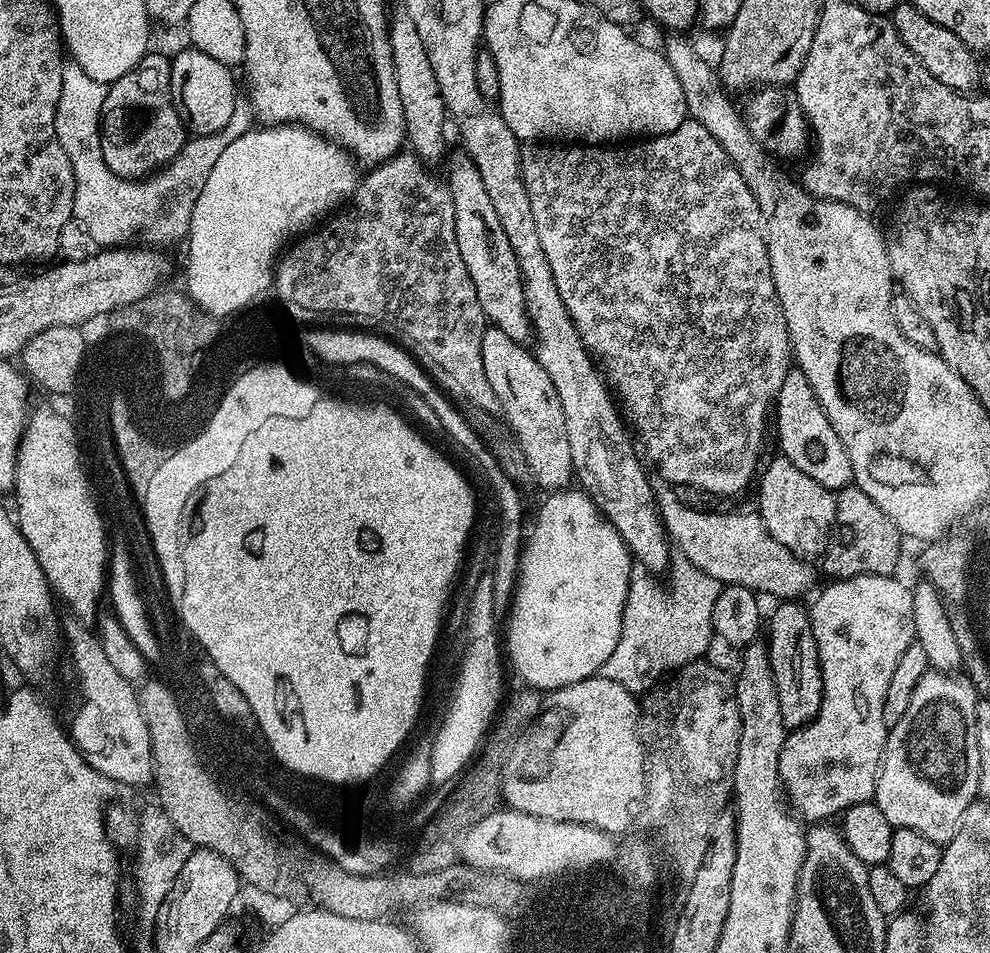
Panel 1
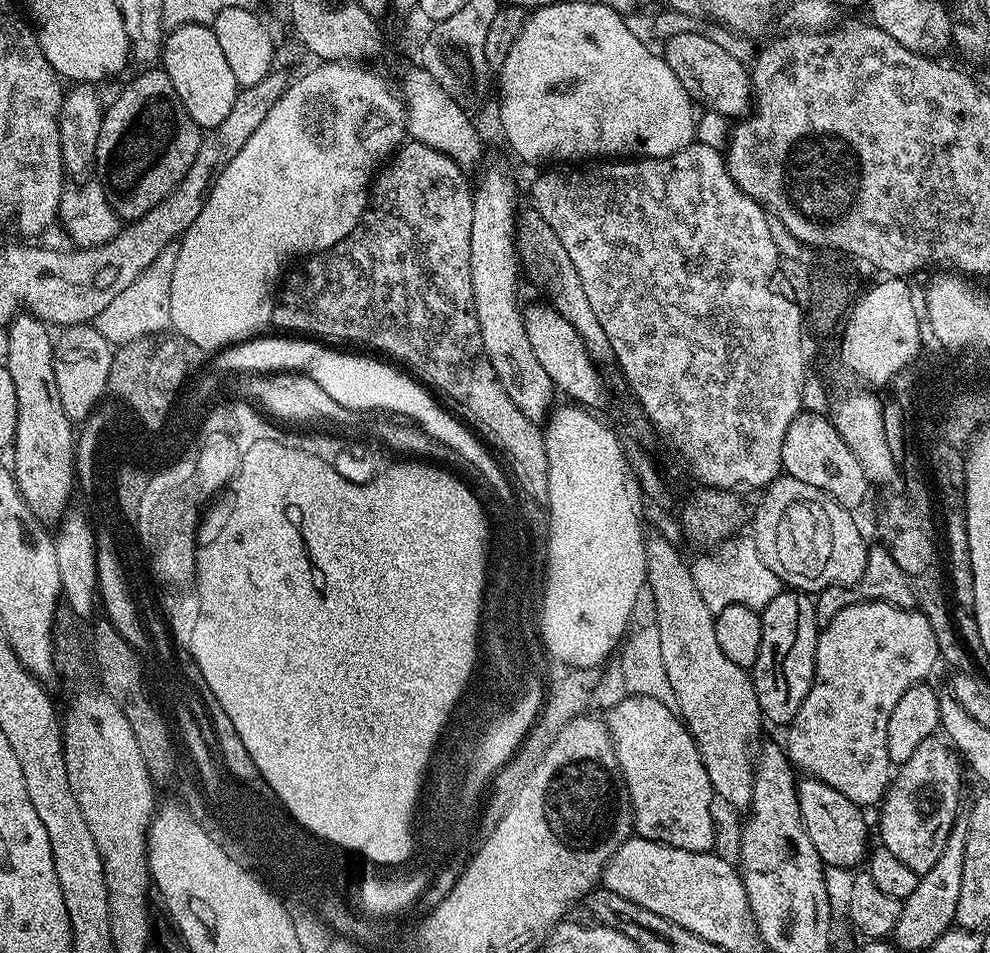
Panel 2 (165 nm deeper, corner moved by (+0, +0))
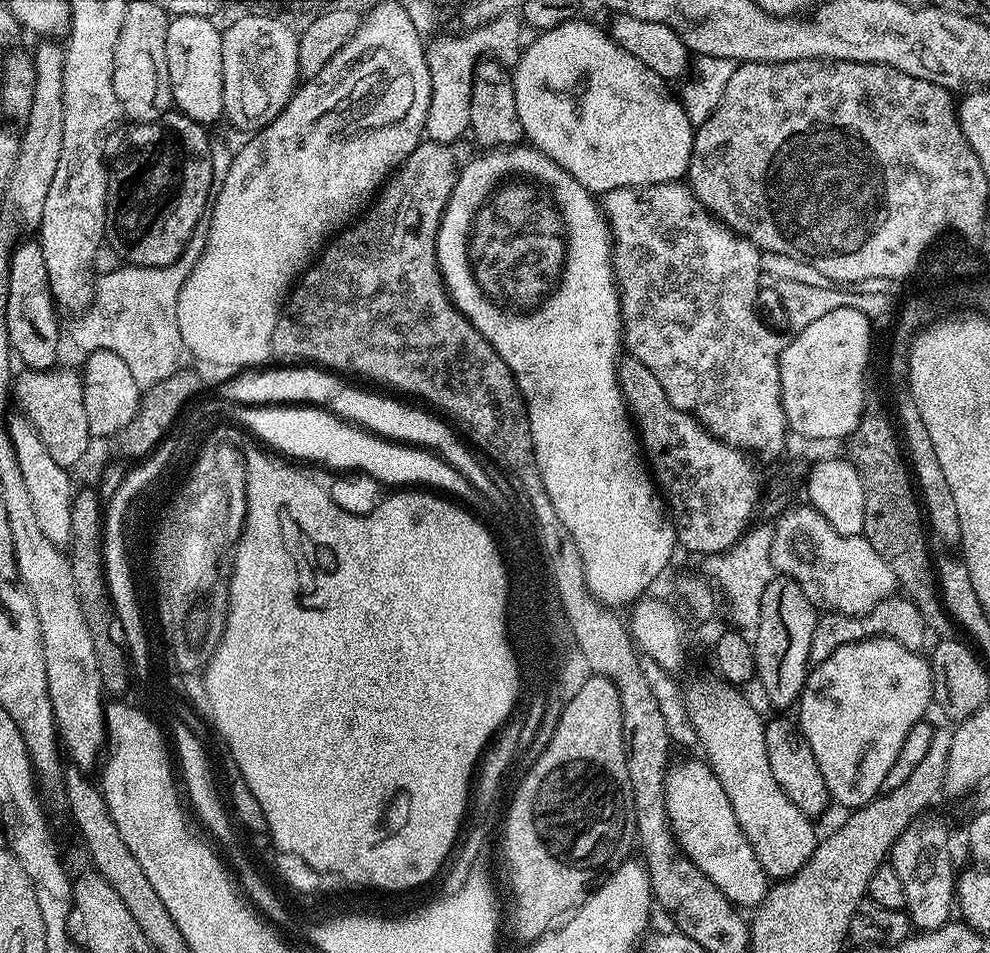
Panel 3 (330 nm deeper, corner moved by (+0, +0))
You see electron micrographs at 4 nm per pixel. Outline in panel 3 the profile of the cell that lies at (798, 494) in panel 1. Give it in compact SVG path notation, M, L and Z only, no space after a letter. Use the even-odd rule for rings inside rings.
M800 507L789 508L775 521L772 566L779 575L798 582L802 594L810 598L815 608L861 616L897 591L894 570L890 570L867 538L838 534L817 508Z

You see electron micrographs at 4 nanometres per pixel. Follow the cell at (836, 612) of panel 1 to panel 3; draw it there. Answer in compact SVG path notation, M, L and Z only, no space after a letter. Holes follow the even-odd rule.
M875 636L838 646L826 662L815 665L809 671L808 681L804 683L798 701L798 723L806 742L810 742L810 750L814 750L822 778L826 778L829 797L847 810L863 808L881 795L886 774L890 774L890 766L894 766L894 758L898 758L898 750L902 750L906 734L910 734L912 727L927 717L924 715L928 707L933 707L932 665L922 657L920 652L911 652L889 636Z

